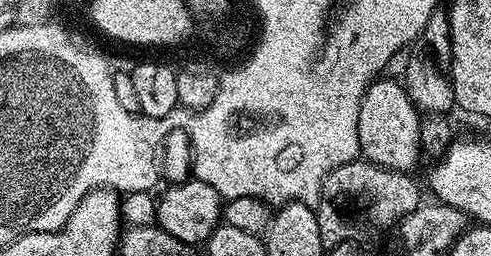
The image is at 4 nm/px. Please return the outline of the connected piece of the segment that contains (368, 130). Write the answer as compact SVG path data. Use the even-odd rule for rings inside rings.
M375 78L360 101L360 155L363 159L393 171L413 172L422 155L420 145L420 112L410 99L405 86L394 79Z

